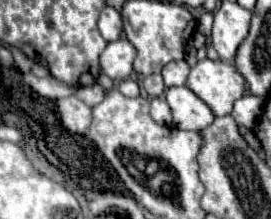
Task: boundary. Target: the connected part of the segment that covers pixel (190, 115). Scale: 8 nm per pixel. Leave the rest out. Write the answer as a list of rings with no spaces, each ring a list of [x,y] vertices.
[[[172,86],[166,90],[166,102],[172,110],[172,120],[180,130],[202,130],[212,120],[212,110],[186,86]]]

